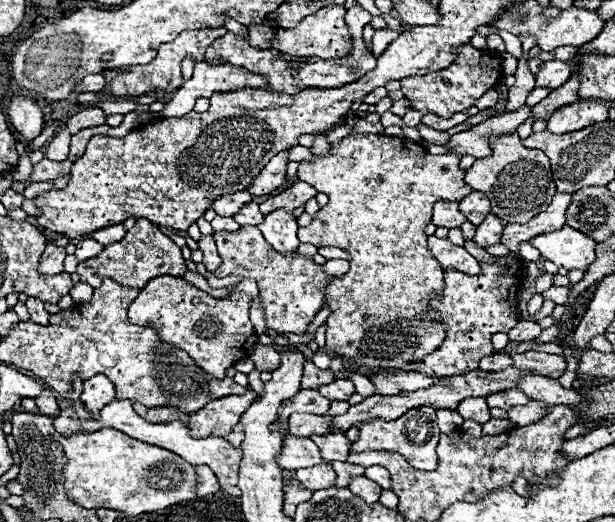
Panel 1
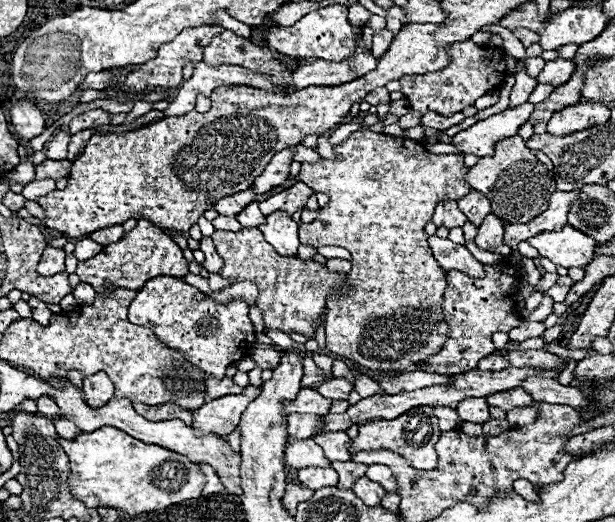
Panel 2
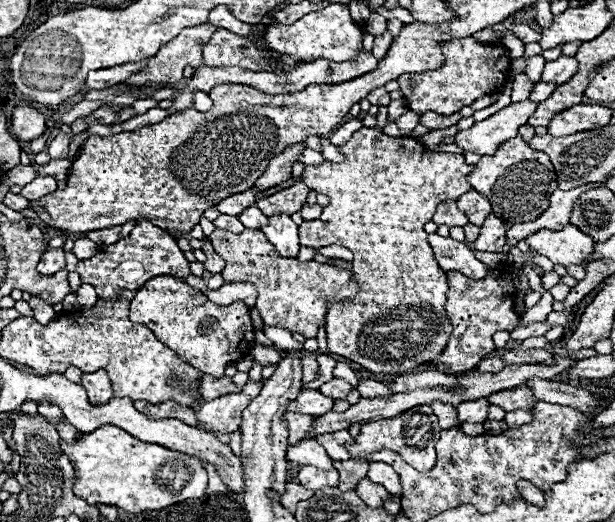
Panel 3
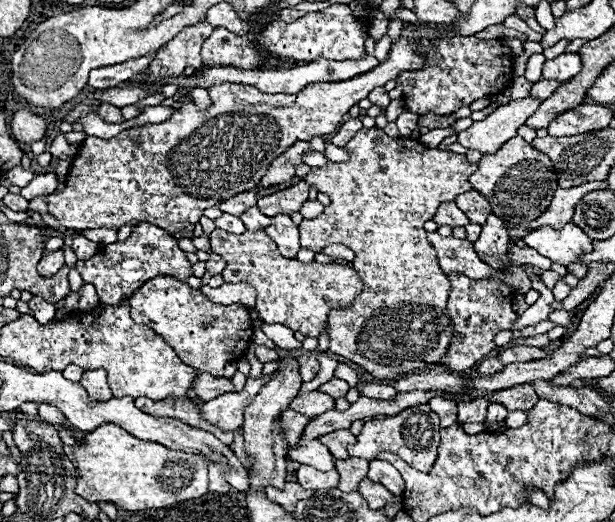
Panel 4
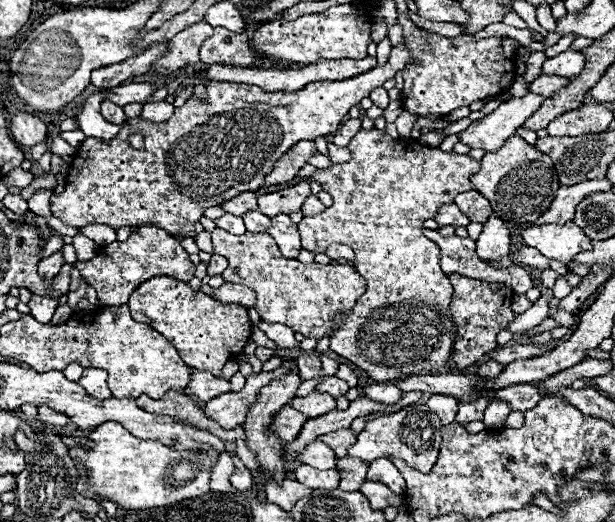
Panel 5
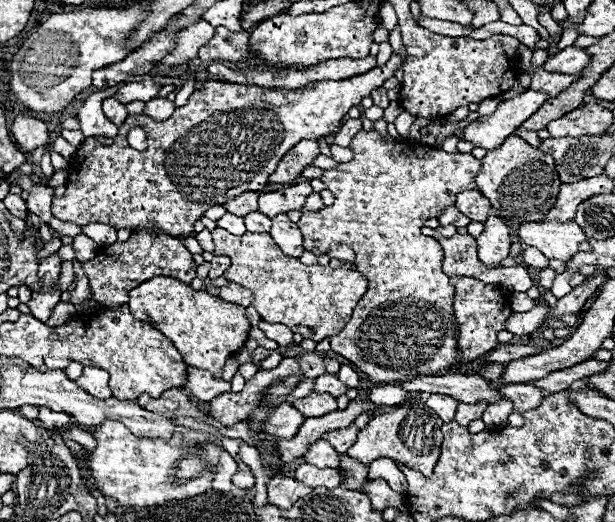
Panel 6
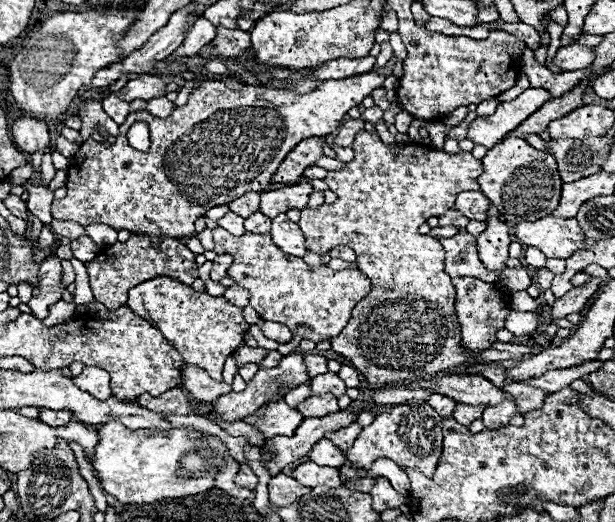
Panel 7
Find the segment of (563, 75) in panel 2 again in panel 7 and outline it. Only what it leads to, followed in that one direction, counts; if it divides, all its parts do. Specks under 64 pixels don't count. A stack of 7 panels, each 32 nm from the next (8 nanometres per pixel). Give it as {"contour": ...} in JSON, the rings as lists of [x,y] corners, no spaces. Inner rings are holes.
{"contour":[[[570,44],[558,50],[554,64],[560,66],[564,72],[572,72],[572,70],[582,70],[592,66],[592,60],[594,60],[594,52],[590,46]]]}

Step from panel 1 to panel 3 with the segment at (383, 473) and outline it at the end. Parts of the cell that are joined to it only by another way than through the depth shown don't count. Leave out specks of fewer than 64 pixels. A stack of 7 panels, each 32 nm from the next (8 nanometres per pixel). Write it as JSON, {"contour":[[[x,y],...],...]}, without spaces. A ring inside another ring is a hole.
{"contour":[[[370,462],[370,470],[368,470],[368,478],[376,484],[382,484],[390,494],[400,496],[402,492],[402,482],[400,476],[394,472],[394,468],[390,464],[380,464],[380,462]]]}

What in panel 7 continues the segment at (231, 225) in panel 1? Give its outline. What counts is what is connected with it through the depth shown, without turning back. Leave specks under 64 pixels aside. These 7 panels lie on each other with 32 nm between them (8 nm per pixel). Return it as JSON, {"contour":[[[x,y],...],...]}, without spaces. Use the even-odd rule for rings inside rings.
{"contour":[[[228,212],[226,216],[222,216],[218,220],[218,226],[222,226],[224,230],[228,230],[230,234],[244,234],[244,218],[236,216],[234,212]]]}

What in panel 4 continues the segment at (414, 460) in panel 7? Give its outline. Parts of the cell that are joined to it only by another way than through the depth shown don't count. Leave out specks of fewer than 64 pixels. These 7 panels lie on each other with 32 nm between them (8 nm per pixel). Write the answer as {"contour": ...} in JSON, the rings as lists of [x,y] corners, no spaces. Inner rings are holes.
{"contour":[[[416,404],[412,408],[406,408],[404,412],[396,416],[384,416],[384,418],[372,418],[364,424],[362,432],[358,434],[356,444],[348,446],[348,454],[362,460],[374,460],[382,452],[394,452],[402,460],[406,460],[412,468],[420,472],[430,472],[430,468],[436,462],[440,444],[440,418],[434,414],[428,404]]]}

